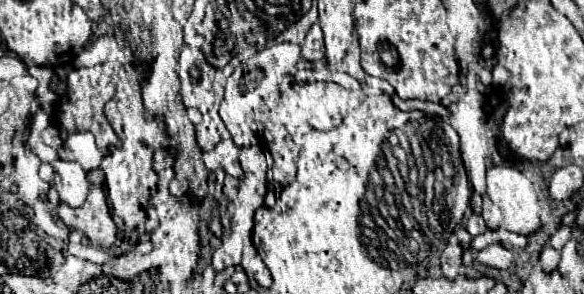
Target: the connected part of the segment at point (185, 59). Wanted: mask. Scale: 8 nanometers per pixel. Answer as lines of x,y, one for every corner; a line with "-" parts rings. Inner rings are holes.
182,47
178,55
178,89
186,109
198,109
206,113
214,105
212,93
214,69
202,59
196,47

